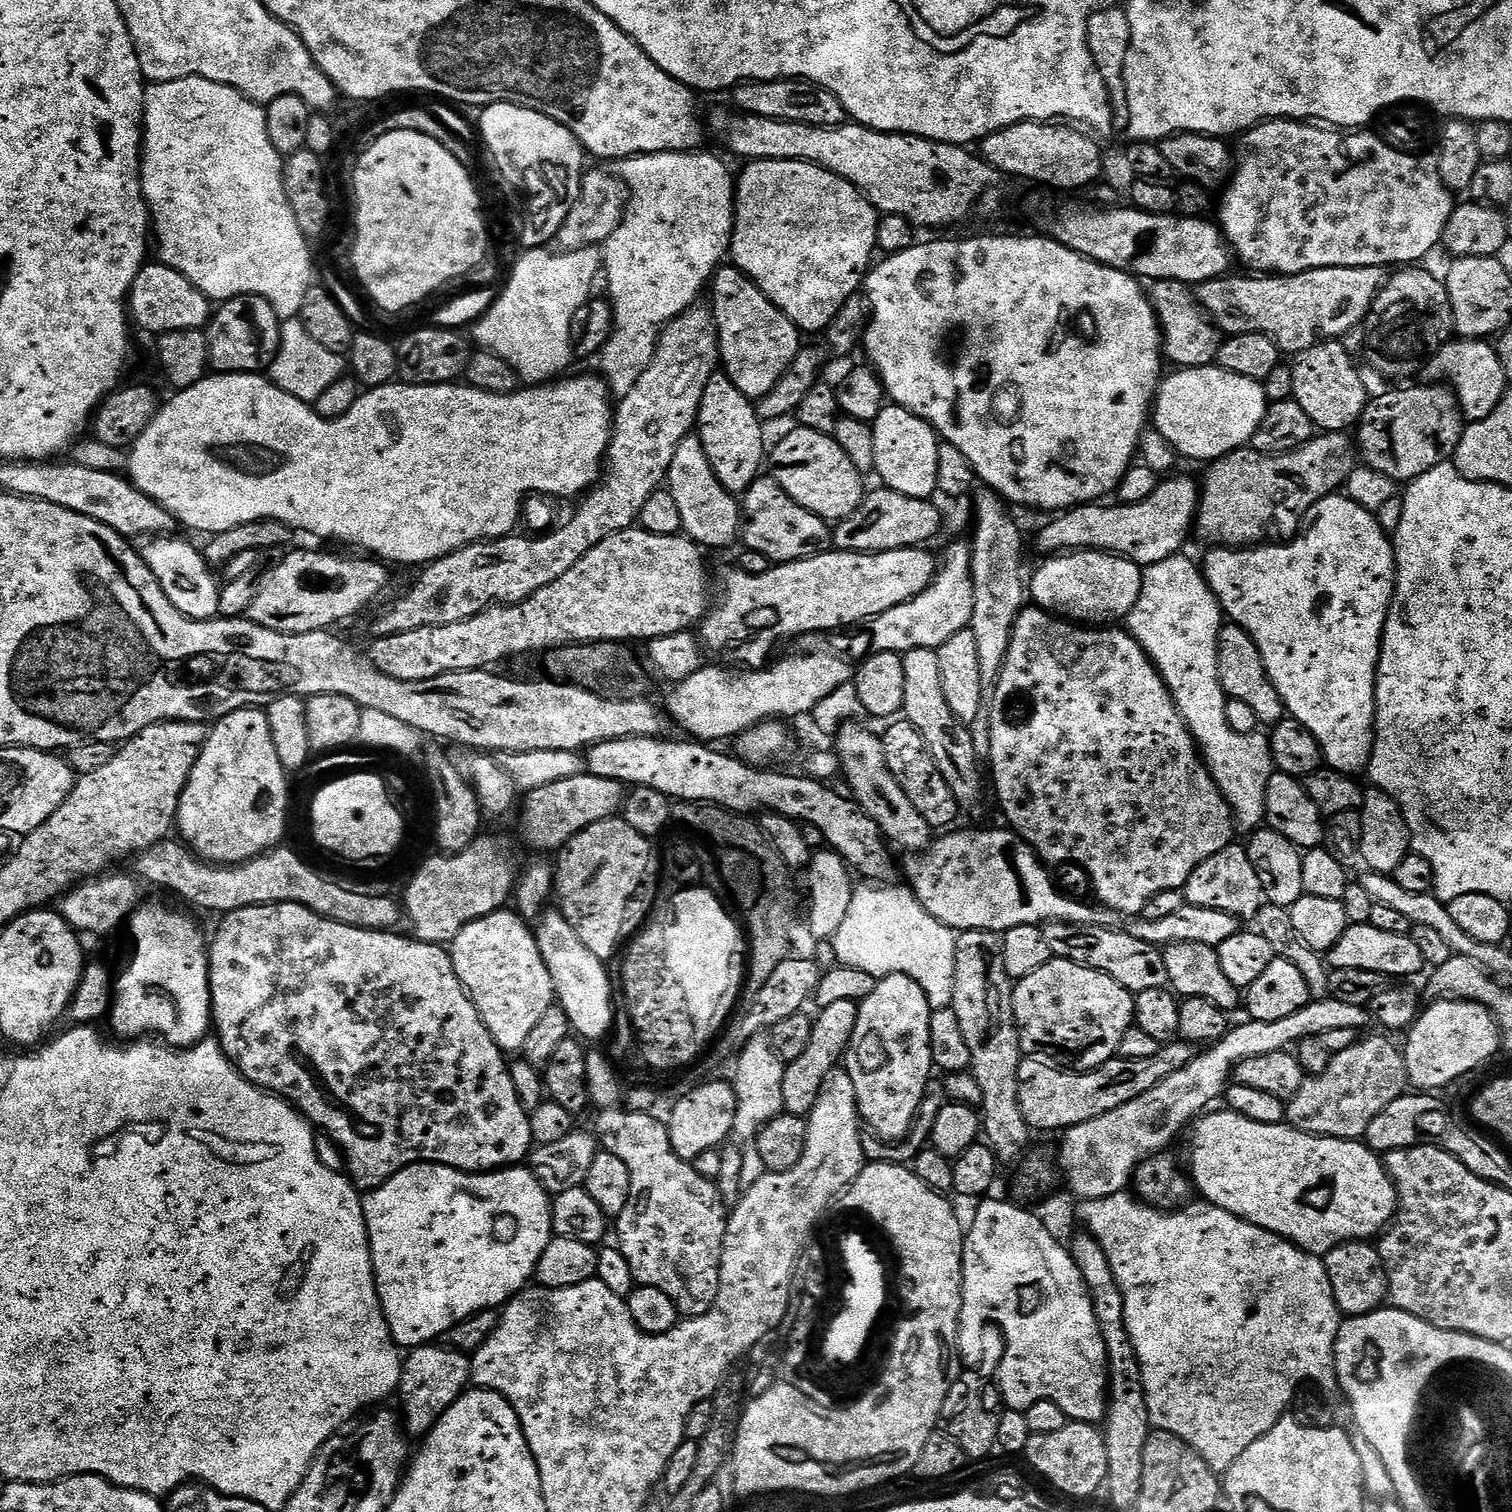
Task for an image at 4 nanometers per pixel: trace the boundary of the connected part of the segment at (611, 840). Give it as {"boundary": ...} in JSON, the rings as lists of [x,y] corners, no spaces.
{"boundary":[[[623,818],[594,822],[559,849],[560,861],[554,864],[554,892],[560,896],[559,911],[574,926],[578,938],[591,953],[605,962],[616,952],[628,903],[640,888],[648,863],[652,860],[649,837],[638,834]]]}

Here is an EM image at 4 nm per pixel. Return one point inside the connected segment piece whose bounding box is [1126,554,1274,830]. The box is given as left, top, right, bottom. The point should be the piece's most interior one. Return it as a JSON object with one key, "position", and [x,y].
{"position":[1177,619]}

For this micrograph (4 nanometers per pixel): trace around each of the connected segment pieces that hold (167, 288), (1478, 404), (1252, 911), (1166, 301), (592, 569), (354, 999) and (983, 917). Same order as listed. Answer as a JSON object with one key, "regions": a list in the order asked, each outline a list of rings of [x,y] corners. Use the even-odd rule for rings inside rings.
{"regions":[[[[159,262],[145,263],[140,269],[138,278],[134,278],[132,283],[126,304],[135,327],[137,324],[138,327],[145,328],[153,334],[195,328],[204,330],[214,315],[213,301],[209,300],[206,294],[202,294],[202,290],[198,290],[198,286],[190,282],[190,278]]],[[[1453,338],[1435,349],[1434,356],[1436,361],[1433,362],[1432,368],[1438,375],[1445,376],[1440,378],[1452,389],[1465,421],[1481,420],[1492,413],[1510,382],[1502,370],[1502,362],[1498,362],[1495,347],[1487,339]]],[[[1230,843],[1218,850],[1218,854],[1206,858],[1206,862],[1192,871],[1182,891],[1187,903],[1210,910],[1222,910],[1241,922],[1252,922],[1266,901],[1262,882],[1258,882],[1258,874],[1254,874],[1254,866],[1250,866],[1247,847],[1240,845],[1239,848],[1238,844]]],[[[1154,280],[1150,284],[1150,299],[1160,320],[1162,352],[1180,368],[1207,368],[1216,364],[1222,343],[1222,333],[1204,313],[1191,287],[1177,280]]],[[[633,526],[598,542],[558,582],[542,586],[521,604],[498,604],[462,622],[375,637],[366,656],[390,678],[422,682],[451,672],[488,670],[496,666],[492,664],[527,652],[543,653],[573,644],[647,642],[686,632],[703,621],[710,607],[703,555],[700,545],[683,534],[650,534]]],[[[278,902],[277,904],[259,904],[258,906],[248,906],[242,910],[234,910],[223,917],[220,929],[216,932],[216,937],[211,937],[208,949],[208,985],[212,991],[212,1010],[214,1013],[214,1032],[220,1042],[220,1047],[230,1058],[230,1062],[240,1071],[254,1086],[264,1089],[265,1092],[272,1092],[275,1096],[280,1096],[288,1101],[292,1107],[300,1111],[300,1115],[312,1125],[313,1129],[319,1130],[325,1137],[328,1137],[343,1152],[344,1163],[347,1175],[353,1184],[360,1190],[371,1190],[382,1186],[394,1174],[398,1174],[404,1168],[412,1164],[441,1164],[447,1168],[457,1168],[460,1172],[471,1172],[479,1174],[482,1172],[495,1172],[501,1168],[519,1165],[529,1159],[534,1147],[532,1135],[530,1134],[529,1112],[518,1102],[518,1093],[514,1090],[514,1078],[509,1061],[505,1053],[500,1051],[499,1046],[494,1042],[490,1030],[486,1030],[486,1022],[478,1014],[474,1006],[472,997],[462,986],[458,974],[454,970],[454,962],[447,947],[439,944],[427,944],[421,940],[413,938],[411,935],[399,936],[396,930],[377,930],[374,928],[359,928],[358,926],[346,926],[342,922],[334,922],[314,910],[310,910],[301,904],[294,902]]],[[[1004,826],[993,832],[956,831],[937,835],[923,854],[909,855],[912,857],[904,864],[907,883],[918,902],[953,932],[982,930],[1003,934],[1014,930],[1014,926],[1043,926],[1049,922],[1117,927],[1117,913],[1109,908],[1091,908],[1088,904],[1067,900],[1052,885],[1052,876],[1048,873],[1051,871],[1044,861],[1017,832]]]]}

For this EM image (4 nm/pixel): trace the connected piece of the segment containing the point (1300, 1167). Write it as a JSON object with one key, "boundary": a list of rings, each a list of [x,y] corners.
{"boundary":[[[1227,1110],[1209,1111],[1201,1115],[1199,1119],[1191,1125],[1192,1132],[1192,1157],[1189,1158],[1187,1167],[1190,1169],[1190,1180],[1196,1188],[1205,1196],[1207,1203],[1214,1208],[1221,1208],[1246,1222],[1250,1222],[1259,1228],[1265,1228],[1267,1232],[1272,1232],[1275,1236],[1280,1236],[1283,1240],[1290,1241],[1304,1252],[1311,1256],[1323,1258],[1330,1250],[1334,1250],[1347,1240],[1371,1241],[1379,1237],[1384,1229],[1392,1223],[1392,1218],[1396,1214],[1396,1188],[1392,1185],[1392,1179],[1384,1168],[1383,1159],[1373,1152],[1367,1144],[1360,1140],[1339,1140],[1329,1136],[1312,1136],[1309,1132],[1303,1132],[1292,1127],[1285,1122],[1283,1124],[1263,1124],[1262,1122],[1250,1122],[1250,1118],[1242,1118],[1242,1114]]]}

